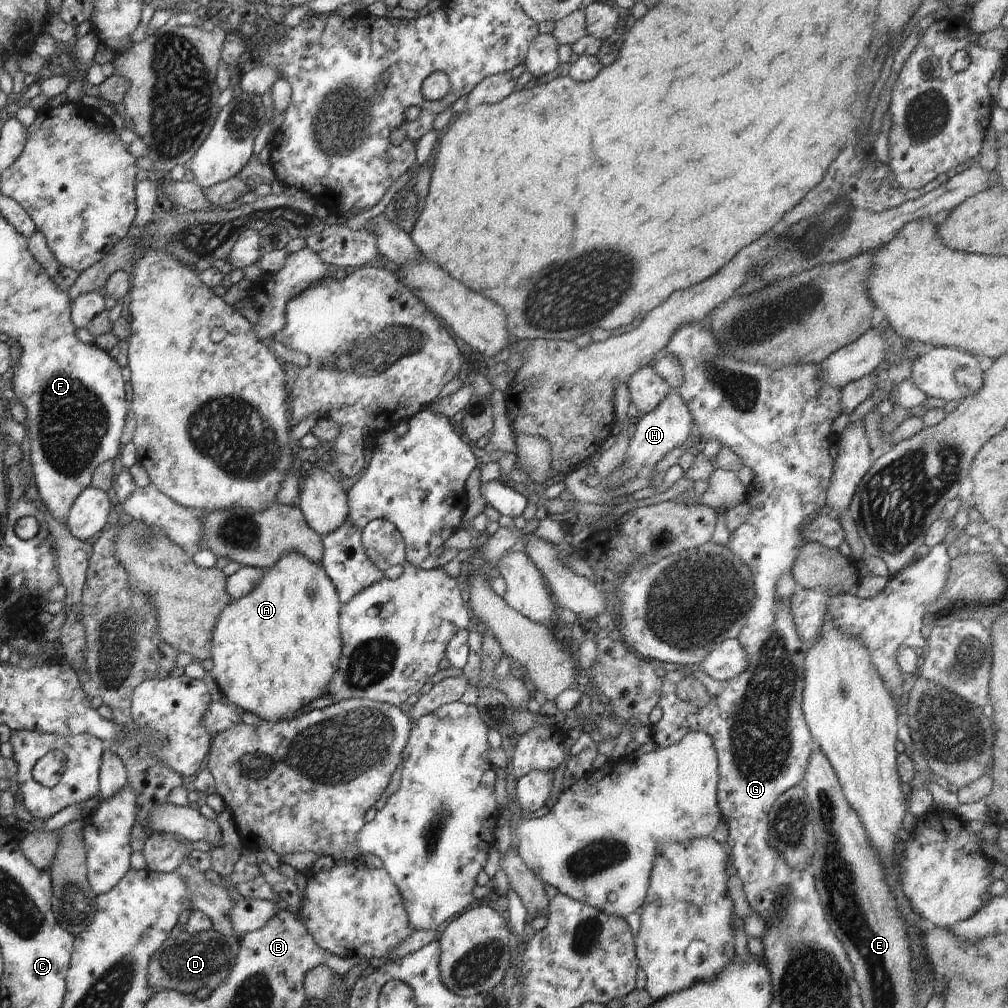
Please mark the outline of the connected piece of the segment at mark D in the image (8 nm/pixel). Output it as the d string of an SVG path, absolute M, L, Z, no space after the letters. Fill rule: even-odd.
M213 928L198 934L182 932L176 938L167 938L152 958L147 968L148 986L152 993L164 990L173 990L190 994L201 990L202 986L208 993L218 988L232 966L236 962L239 950L239 939L234 936L224 936Z

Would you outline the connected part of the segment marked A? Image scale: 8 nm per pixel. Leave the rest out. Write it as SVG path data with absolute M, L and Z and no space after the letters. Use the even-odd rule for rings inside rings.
M288 552L280 558L280 562L276 562L276 566L272 566L270 570L265 571L264 576L260 578L260 582L256 584L256 588L240 598L240 600L233 600L220 612L216 626L212 633L211 653L212 658L208 663L211 669L214 682L218 686L220 692L226 696L229 704L244 710L244 712L251 712L258 716L262 721L268 722L282 722L296 718L302 715L302 709L308 706L314 700L318 700L321 696L328 693L328 684L336 672L338 660L342 656L342 632L340 632L340 599L334 586L334 583L328 576L322 563L316 564L308 558L304 558L304 554L296 554L296 552Z

